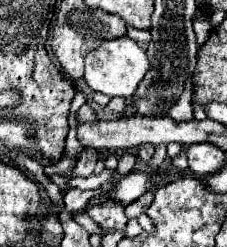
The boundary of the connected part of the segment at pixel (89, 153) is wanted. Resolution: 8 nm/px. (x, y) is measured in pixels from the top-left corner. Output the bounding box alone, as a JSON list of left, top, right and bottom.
[73,147,98,177]

